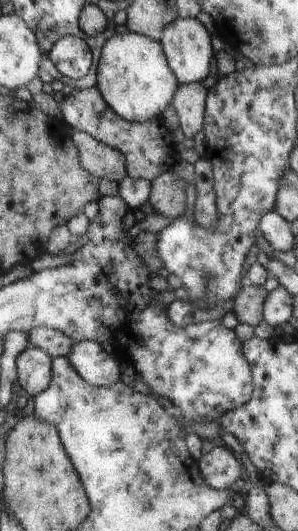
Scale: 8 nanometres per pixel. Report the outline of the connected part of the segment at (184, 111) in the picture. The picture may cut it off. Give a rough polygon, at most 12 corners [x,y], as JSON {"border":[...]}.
{"border":[[203,81],[181,84],[173,99],[185,138],[203,126]]}

